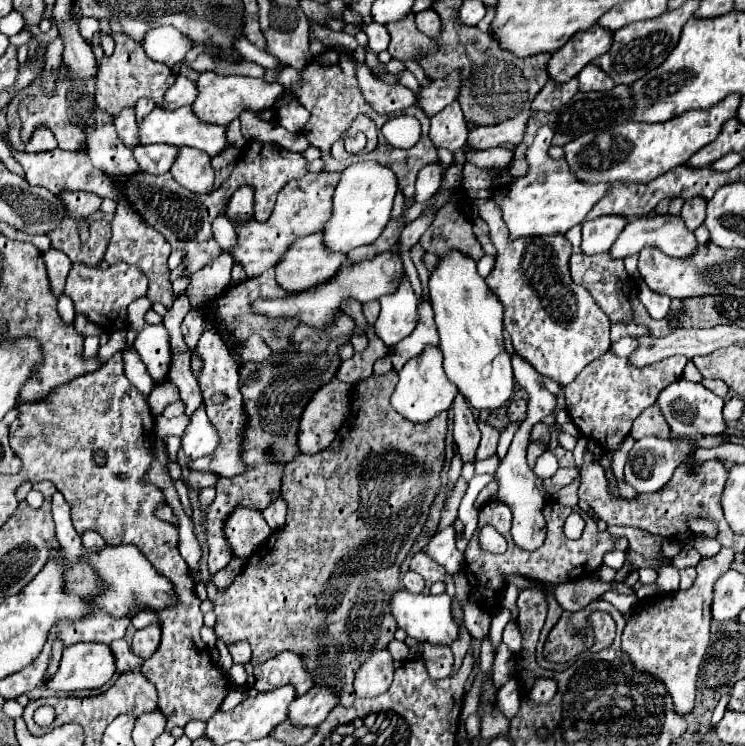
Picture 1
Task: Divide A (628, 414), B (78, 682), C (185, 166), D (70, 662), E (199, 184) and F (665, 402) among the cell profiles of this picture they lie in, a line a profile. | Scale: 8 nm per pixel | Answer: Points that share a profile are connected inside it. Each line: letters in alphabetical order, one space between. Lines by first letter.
A
B D
C E
F

